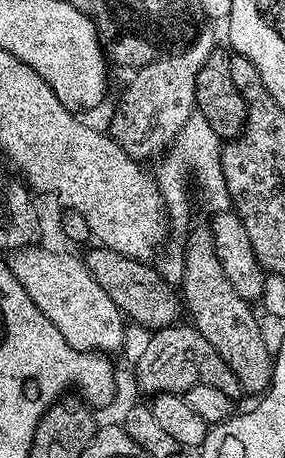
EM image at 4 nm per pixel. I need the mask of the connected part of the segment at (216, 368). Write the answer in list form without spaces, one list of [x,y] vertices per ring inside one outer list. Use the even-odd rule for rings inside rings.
[[[173,325],[164,327],[161,331],[151,332],[147,337],[148,344],[140,351],[140,356],[136,359],[136,383],[144,391],[149,391],[149,396],[175,395],[183,393],[196,384],[214,385],[214,389],[222,389],[222,393],[233,397],[241,394],[242,388],[238,377],[218,357],[218,349],[202,337],[202,333],[196,331],[195,326],[180,327]]]

